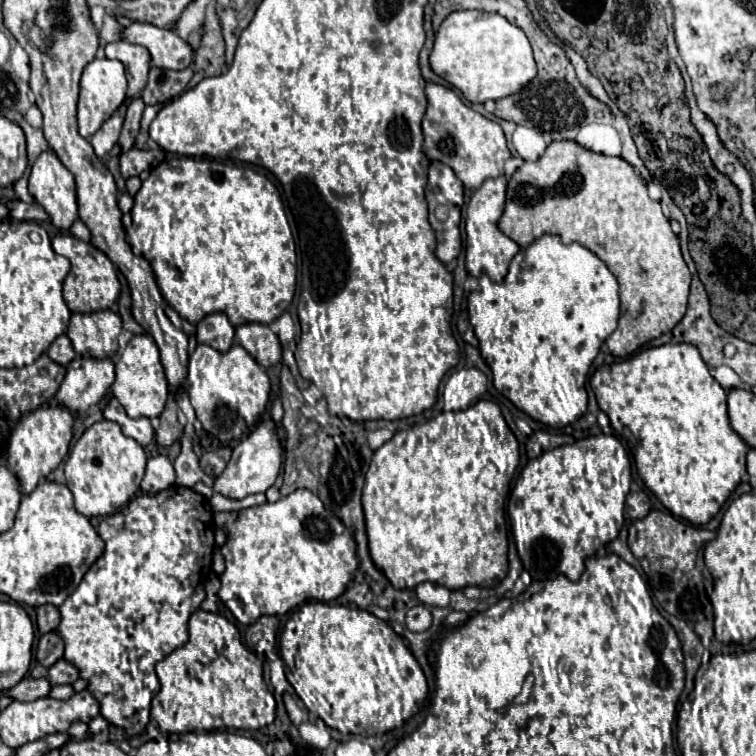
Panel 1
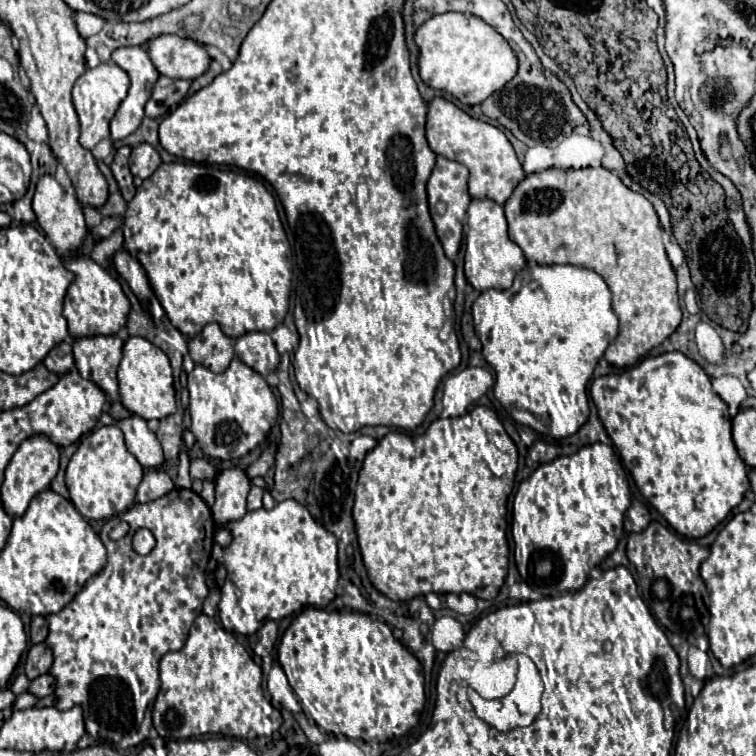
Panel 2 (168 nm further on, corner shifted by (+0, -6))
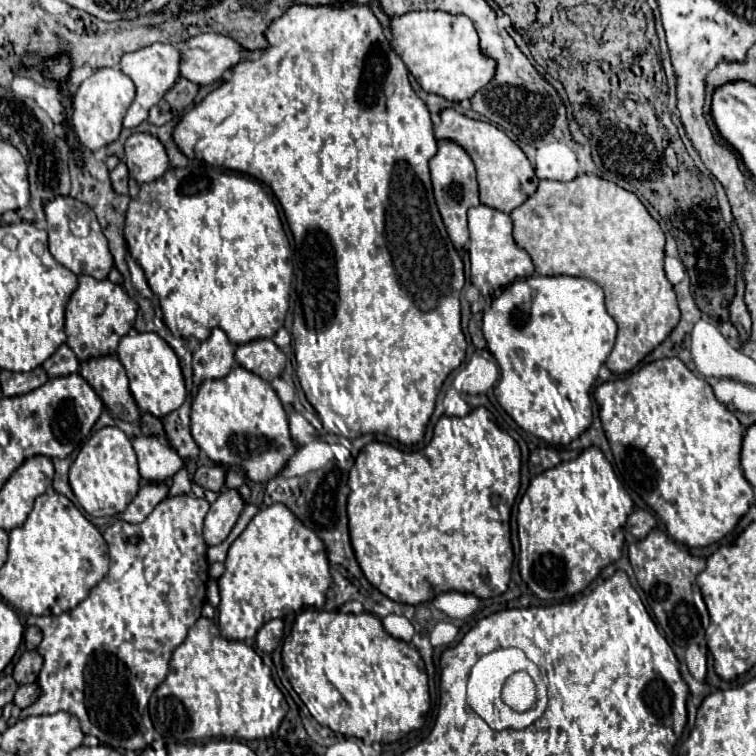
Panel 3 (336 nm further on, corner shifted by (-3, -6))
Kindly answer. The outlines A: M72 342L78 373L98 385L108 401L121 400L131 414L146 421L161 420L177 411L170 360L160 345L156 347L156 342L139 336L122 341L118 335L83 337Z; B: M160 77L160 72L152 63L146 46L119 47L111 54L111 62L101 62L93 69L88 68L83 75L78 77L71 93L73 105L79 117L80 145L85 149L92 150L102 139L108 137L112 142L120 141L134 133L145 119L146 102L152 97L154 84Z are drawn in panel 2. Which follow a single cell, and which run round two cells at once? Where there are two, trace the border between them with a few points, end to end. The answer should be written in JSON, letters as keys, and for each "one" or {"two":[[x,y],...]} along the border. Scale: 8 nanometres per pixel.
{"A":{"two":[[125,341],[121,346],[121,359],[116,369],[119,399]]},"B":{"two":[[111,62],[127,74],[130,83],[126,96],[117,106],[109,122],[109,138]]}}

